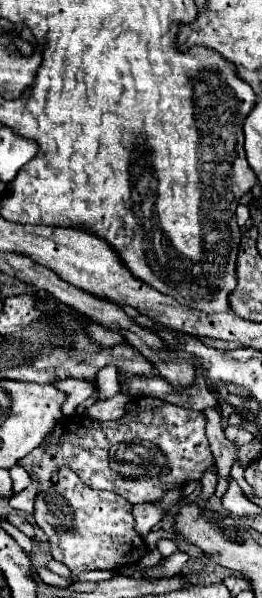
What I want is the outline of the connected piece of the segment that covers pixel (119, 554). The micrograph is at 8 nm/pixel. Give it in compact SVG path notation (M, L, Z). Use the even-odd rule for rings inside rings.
M61 468L57 472L57 482L47 492L39 494L39 498L35 500L35 522L47 534L53 560L65 564L75 574L87 570L113 570L137 564L147 554L145 540L135 532L131 504L115 492L101 492L85 486L71 468Z

